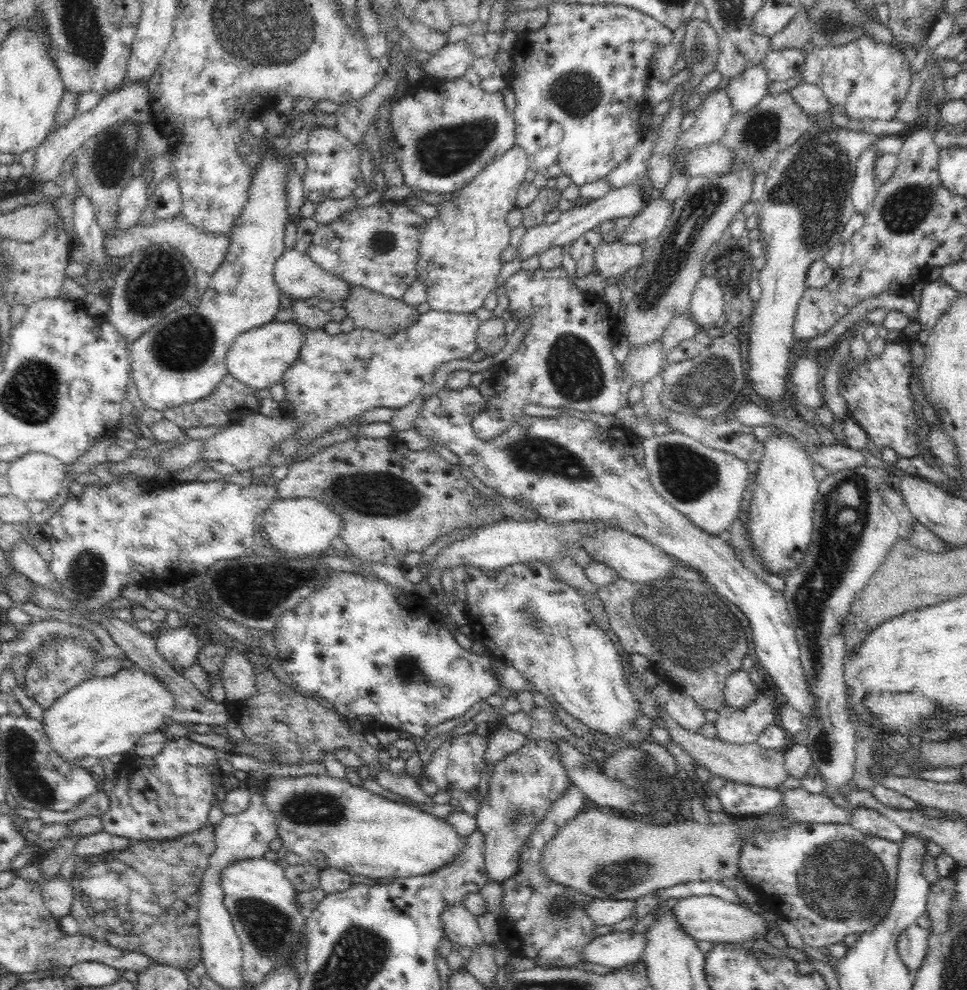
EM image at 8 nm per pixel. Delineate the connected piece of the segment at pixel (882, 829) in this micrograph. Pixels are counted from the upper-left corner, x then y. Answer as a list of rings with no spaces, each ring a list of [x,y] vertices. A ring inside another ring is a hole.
[[[854,807],[849,824],[861,833],[888,839],[900,843],[905,832],[889,818],[877,810],[866,807]]]

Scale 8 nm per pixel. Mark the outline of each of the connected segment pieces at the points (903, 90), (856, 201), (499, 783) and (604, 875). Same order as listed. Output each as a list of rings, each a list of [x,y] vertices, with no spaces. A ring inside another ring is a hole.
[[[872,37],[858,38],[846,46],[811,48],[800,76],[802,80],[819,86],[834,109],[841,110],[849,119],[892,121],[912,88],[910,64],[899,50],[875,42]]]
[[[874,143],[864,149],[857,160],[855,177],[850,192],[852,205],[856,213],[865,213],[873,206],[877,186],[874,180],[874,162],[880,152]]]
[[[550,740],[526,742],[516,752],[507,754],[495,763],[489,785],[489,799],[482,801],[475,816],[477,829],[483,834],[484,861],[488,879],[497,883],[516,874],[520,850],[530,838],[534,826],[546,816],[548,808],[562,798],[571,780],[557,752],[557,745]]]
[[[593,809],[583,810],[570,818],[554,838],[544,846],[540,869],[556,883],[572,889],[582,890],[592,898],[612,898],[616,900],[635,900],[660,890],[670,888],[681,882],[710,881],[721,882],[725,878],[736,878],[742,844],[747,838],[739,836],[738,827],[730,823],[700,824],[692,820],[683,823],[650,825],[650,821],[633,818],[618,811],[609,813]]]

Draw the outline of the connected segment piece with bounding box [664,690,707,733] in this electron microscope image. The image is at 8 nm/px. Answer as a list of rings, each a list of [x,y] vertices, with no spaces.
[[[672,690],[664,709],[680,726],[695,733],[707,721],[705,710],[690,695],[678,690]]]

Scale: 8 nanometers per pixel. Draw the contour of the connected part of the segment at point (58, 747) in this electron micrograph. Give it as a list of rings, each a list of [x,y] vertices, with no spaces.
[[[136,666],[107,677],[84,680],[43,710],[44,733],[51,748],[68,763],[95,757],[102,761],[117,754],[130,755],[142,734],[156,732],[174,712],[174,695],[162,680]]]

